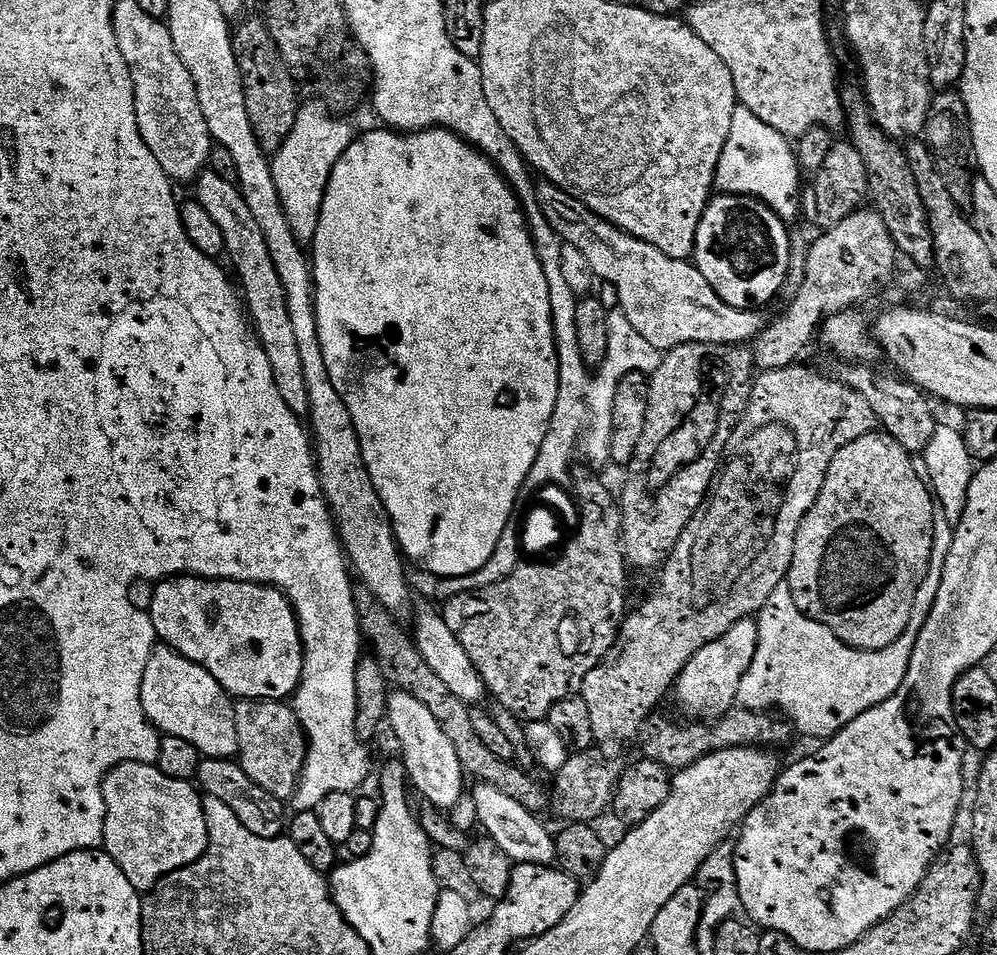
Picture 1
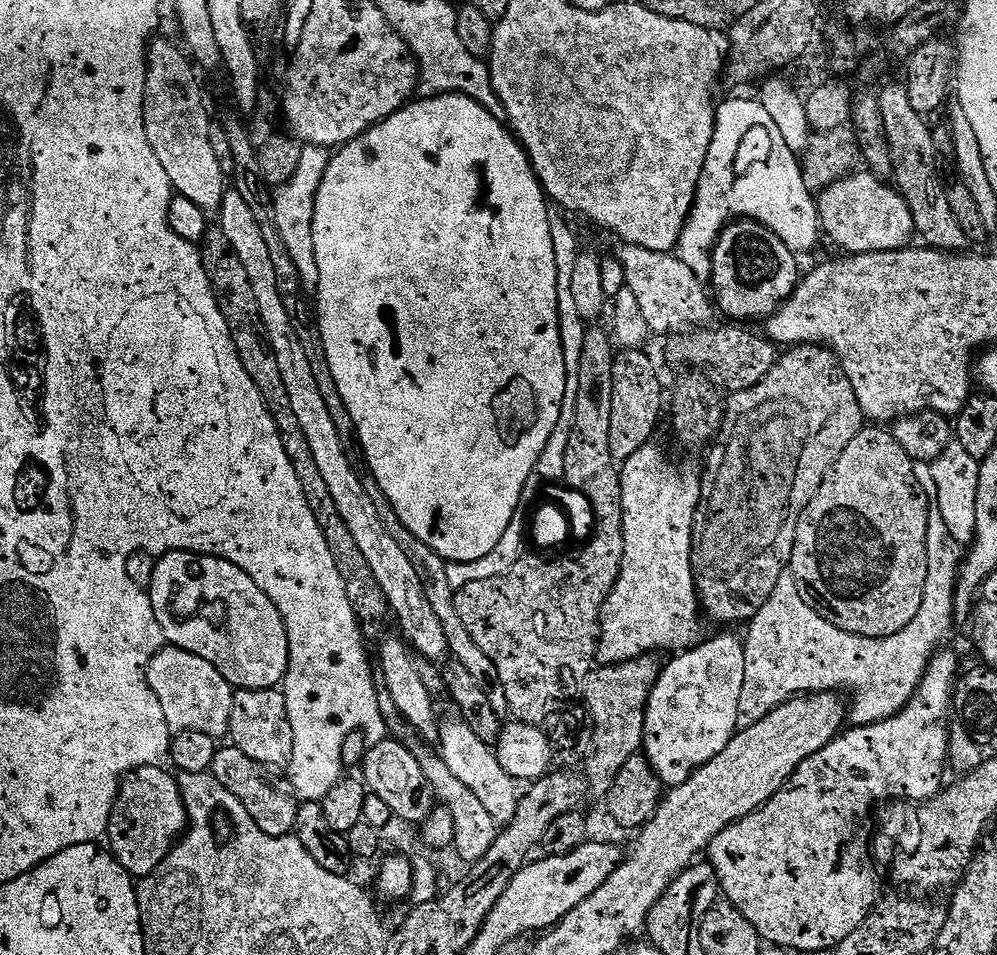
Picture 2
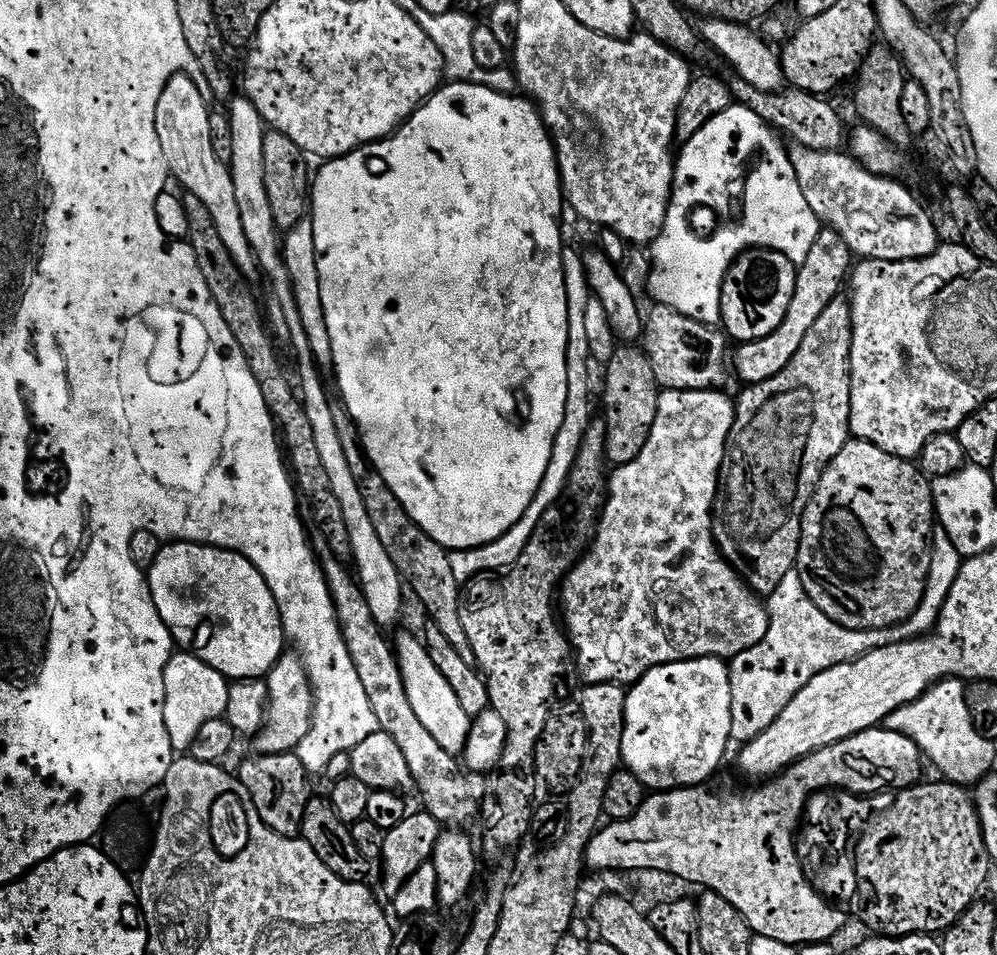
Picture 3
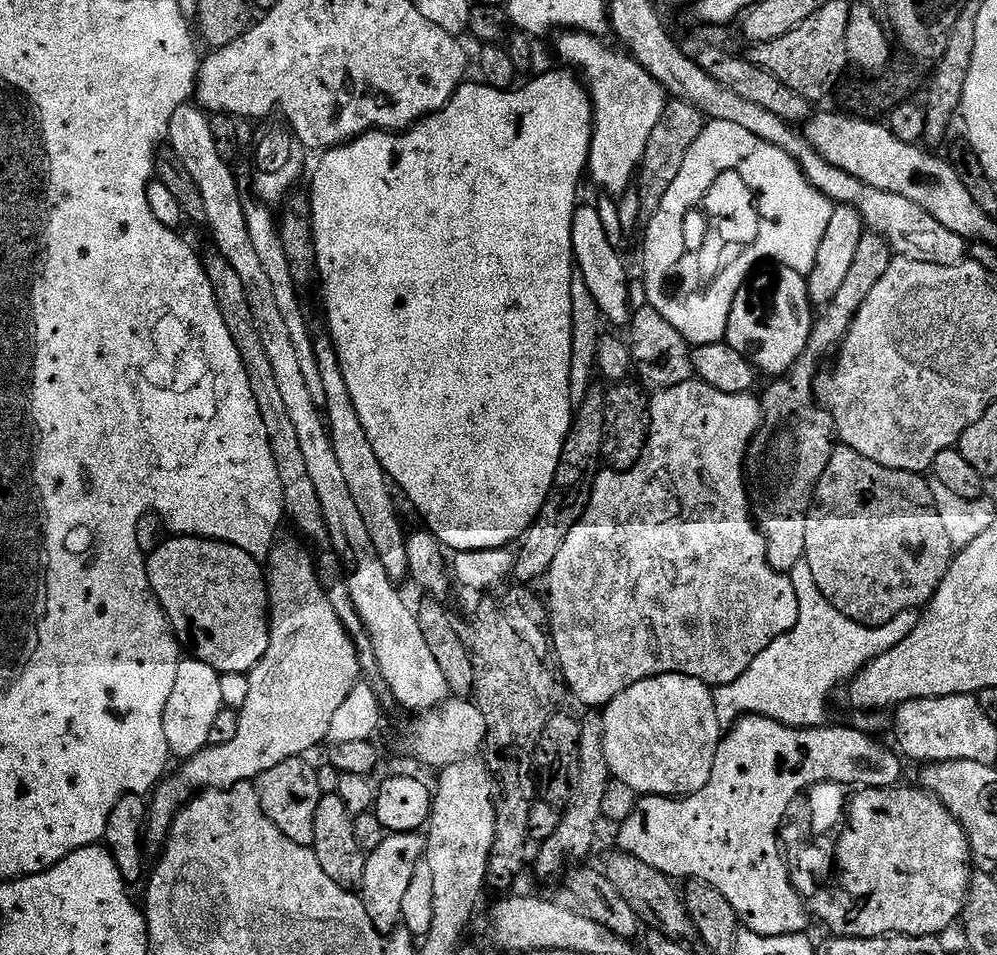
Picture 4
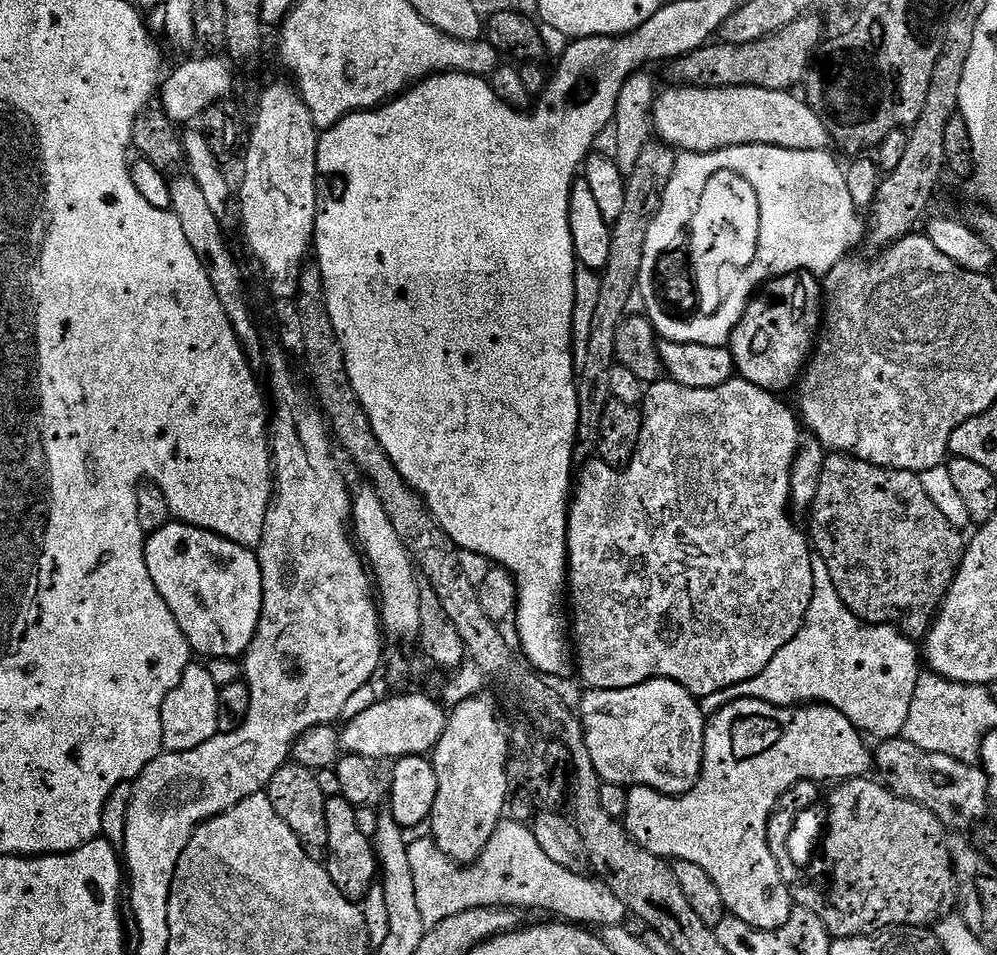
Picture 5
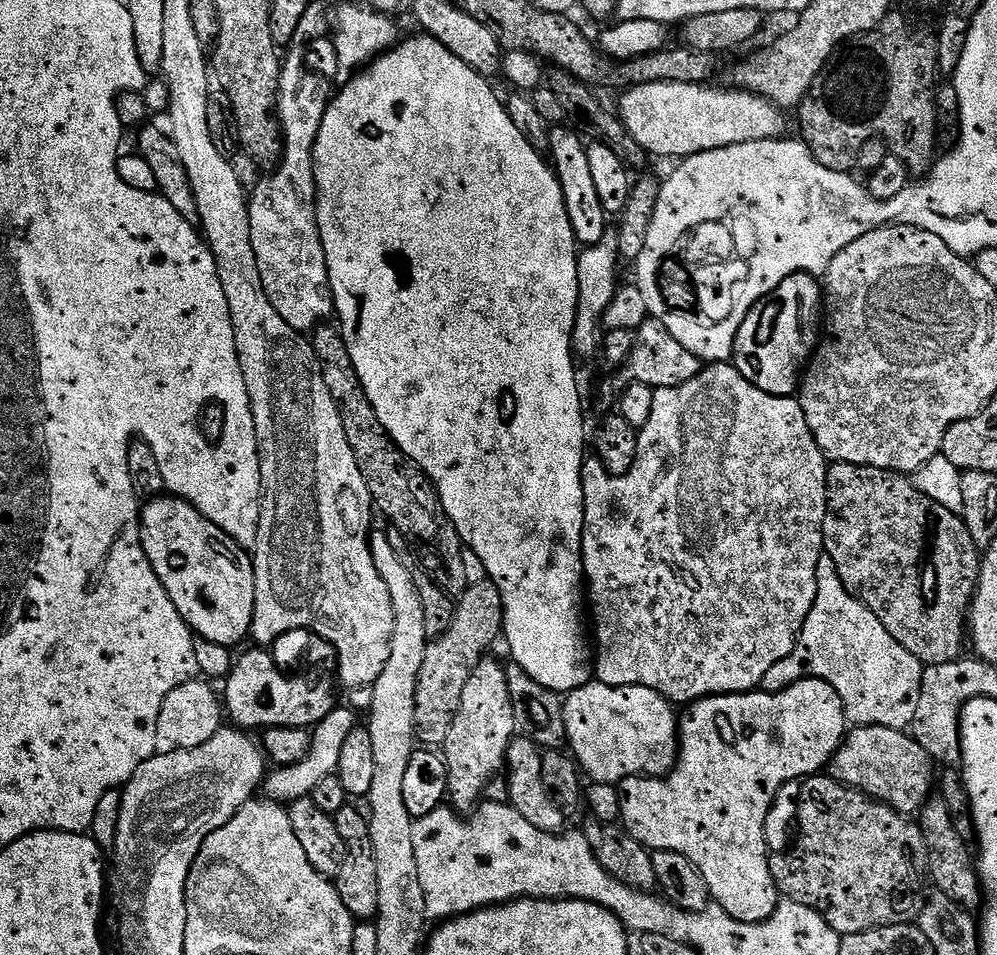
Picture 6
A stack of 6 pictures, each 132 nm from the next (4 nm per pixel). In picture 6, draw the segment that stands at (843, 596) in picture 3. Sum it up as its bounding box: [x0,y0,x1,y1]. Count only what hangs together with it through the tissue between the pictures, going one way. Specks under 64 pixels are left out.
[824,463,981,666]

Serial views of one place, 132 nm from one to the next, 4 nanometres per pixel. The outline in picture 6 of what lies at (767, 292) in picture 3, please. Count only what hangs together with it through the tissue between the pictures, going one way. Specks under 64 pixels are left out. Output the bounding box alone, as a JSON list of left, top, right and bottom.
[732,272,822,396]

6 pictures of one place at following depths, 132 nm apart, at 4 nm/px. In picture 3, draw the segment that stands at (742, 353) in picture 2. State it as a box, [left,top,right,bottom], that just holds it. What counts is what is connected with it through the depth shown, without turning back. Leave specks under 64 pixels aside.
[642,304,730,390]

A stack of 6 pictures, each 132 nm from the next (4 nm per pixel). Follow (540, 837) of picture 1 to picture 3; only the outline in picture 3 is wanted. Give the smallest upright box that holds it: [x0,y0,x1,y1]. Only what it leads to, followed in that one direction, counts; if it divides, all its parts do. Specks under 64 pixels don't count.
[394,635,473,754]

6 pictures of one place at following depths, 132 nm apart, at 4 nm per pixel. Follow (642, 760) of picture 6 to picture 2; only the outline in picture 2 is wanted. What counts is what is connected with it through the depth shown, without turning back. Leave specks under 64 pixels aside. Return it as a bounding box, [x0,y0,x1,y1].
[642,636,744,790]

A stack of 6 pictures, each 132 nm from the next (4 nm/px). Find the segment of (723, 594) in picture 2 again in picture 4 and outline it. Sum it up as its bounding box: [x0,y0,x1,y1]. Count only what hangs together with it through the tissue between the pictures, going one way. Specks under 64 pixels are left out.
[746,231,894,573]

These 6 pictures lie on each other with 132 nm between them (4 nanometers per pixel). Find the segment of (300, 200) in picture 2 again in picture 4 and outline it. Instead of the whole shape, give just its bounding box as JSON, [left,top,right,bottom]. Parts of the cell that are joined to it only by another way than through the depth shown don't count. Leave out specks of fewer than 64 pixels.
[314,331,408,582]

